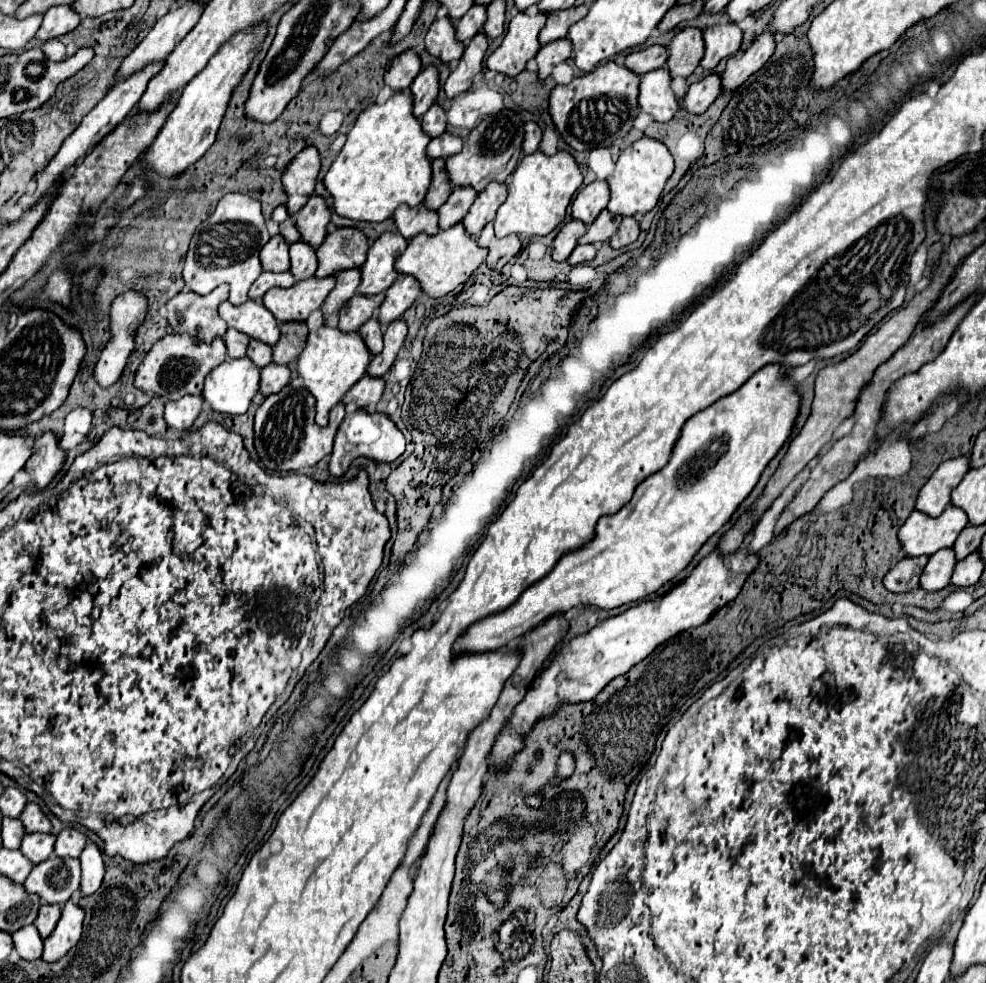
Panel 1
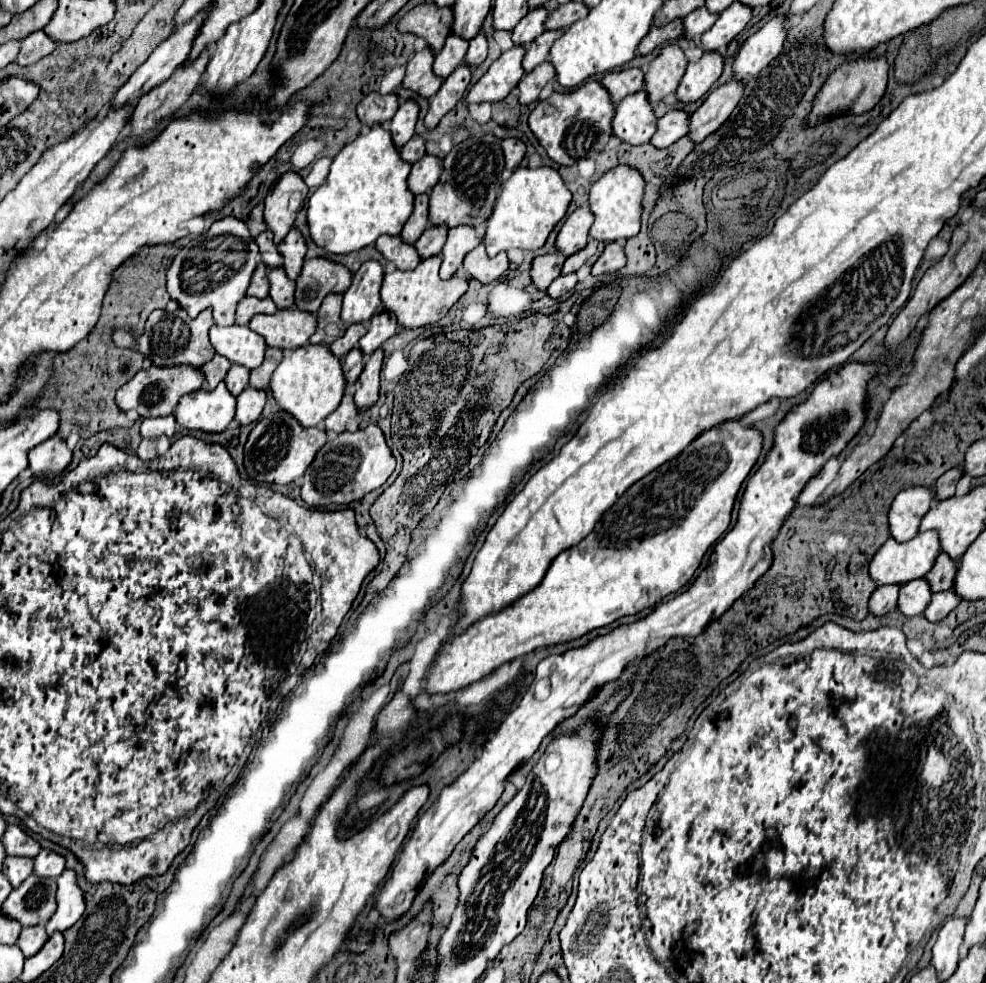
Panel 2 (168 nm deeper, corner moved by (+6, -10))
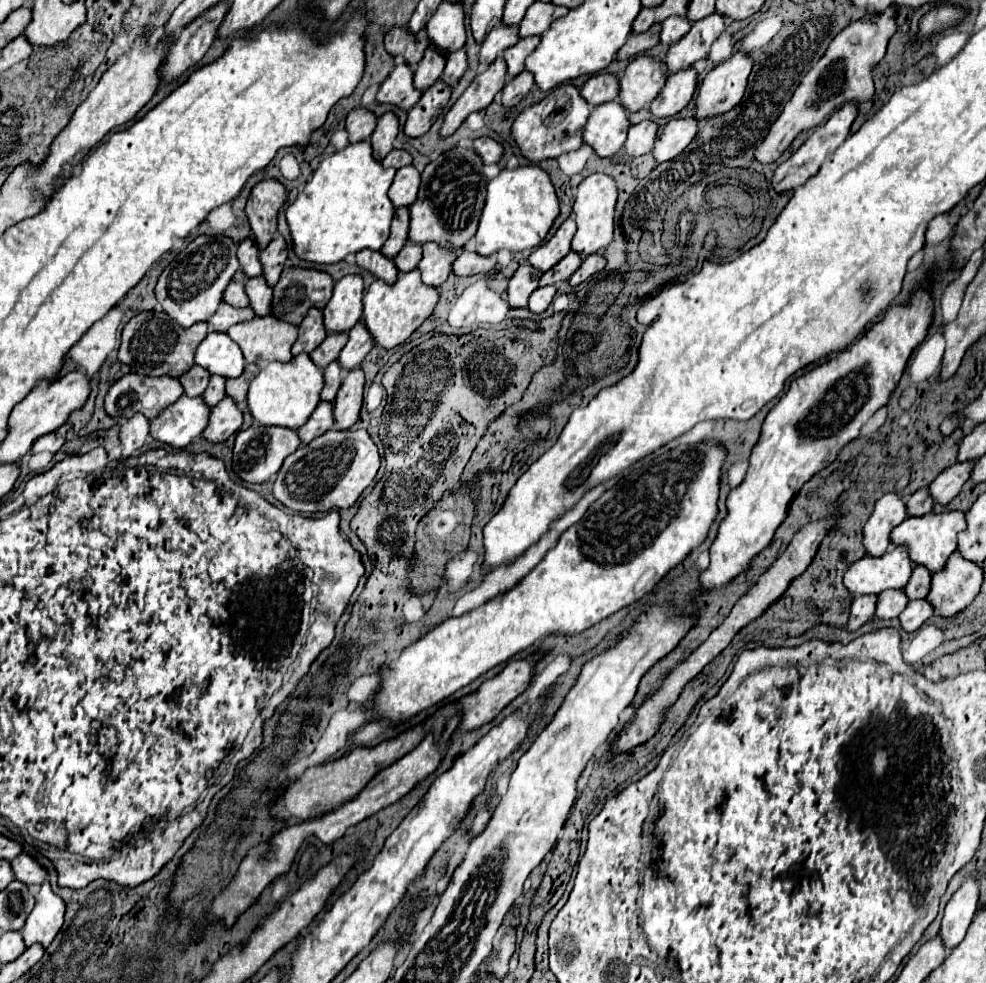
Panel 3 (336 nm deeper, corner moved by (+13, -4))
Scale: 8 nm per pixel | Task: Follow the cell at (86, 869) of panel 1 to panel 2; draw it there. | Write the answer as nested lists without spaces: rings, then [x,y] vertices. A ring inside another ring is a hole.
[[[65,870],[57,878],[57,894],[55,894],[55,900],[57,900],[57,910],[49,918],[49,922],[45,924],[47,936],[51,936],[53,932],[65,932],[85,912],[83,892],[77,886],[77,876],[75,876],[73,870]]]

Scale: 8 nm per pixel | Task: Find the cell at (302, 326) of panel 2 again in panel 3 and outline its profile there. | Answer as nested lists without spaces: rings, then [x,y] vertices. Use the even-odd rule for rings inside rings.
[[[254,316],[250,322],[240,322],[232,328],[228,328],[228,336],[242,348],[246,362],[262,362],[262,360],[290,360],[292,358],[292,344],[296,340],[298,326],[284,324],[276,320],[276,316]]]

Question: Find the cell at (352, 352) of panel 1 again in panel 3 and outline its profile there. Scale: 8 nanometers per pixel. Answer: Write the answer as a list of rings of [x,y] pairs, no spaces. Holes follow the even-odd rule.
[[[308,354],[294,356],[290,362],[268,362],[262,366],[260,374],[252,380],[248,390],[248,408],[254,416],[254,422],[264,426],[286,426],[300,428],[308,416],[316,410],[320,402],[320,388],[324,386],[324,370],[312,364]]]

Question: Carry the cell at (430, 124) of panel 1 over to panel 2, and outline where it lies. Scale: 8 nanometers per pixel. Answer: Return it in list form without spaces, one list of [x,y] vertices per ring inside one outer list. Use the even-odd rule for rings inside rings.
[[[415,136],[411,138],[403,148],[401,148],[401,158],[409,164],[415,164],[417,160],[421,160],[425,156],[425,140]]]

